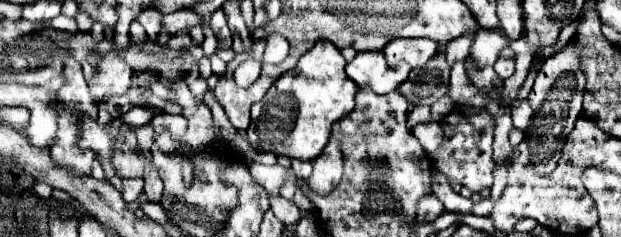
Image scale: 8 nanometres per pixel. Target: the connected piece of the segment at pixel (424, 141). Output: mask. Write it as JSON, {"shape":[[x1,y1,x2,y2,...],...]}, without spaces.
{"shape":[[427,121,427,123,417,123,413,127,413,135,417,137,417,141,421,143,421,147,427,151,427,153,433,153,439,145,441,145,441,139,443,139,443,129,437,121]]}

